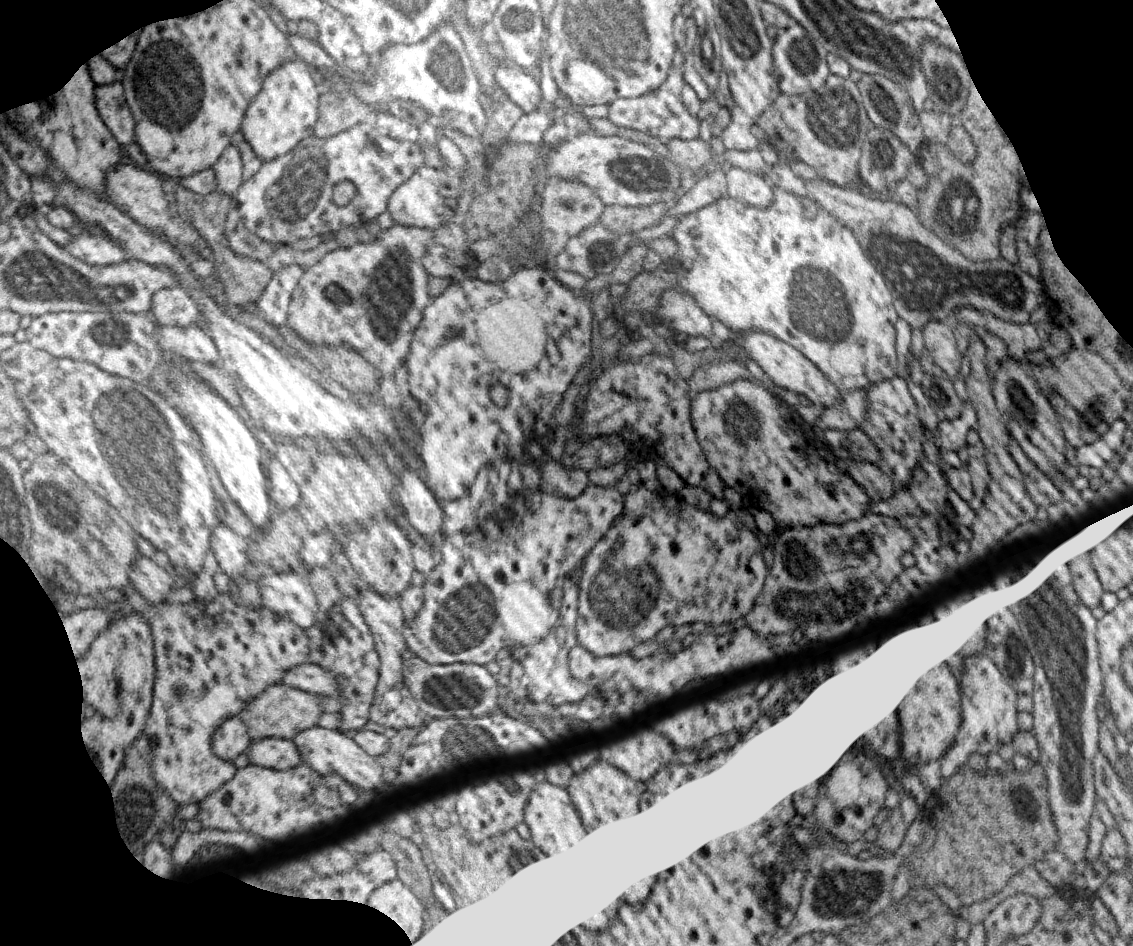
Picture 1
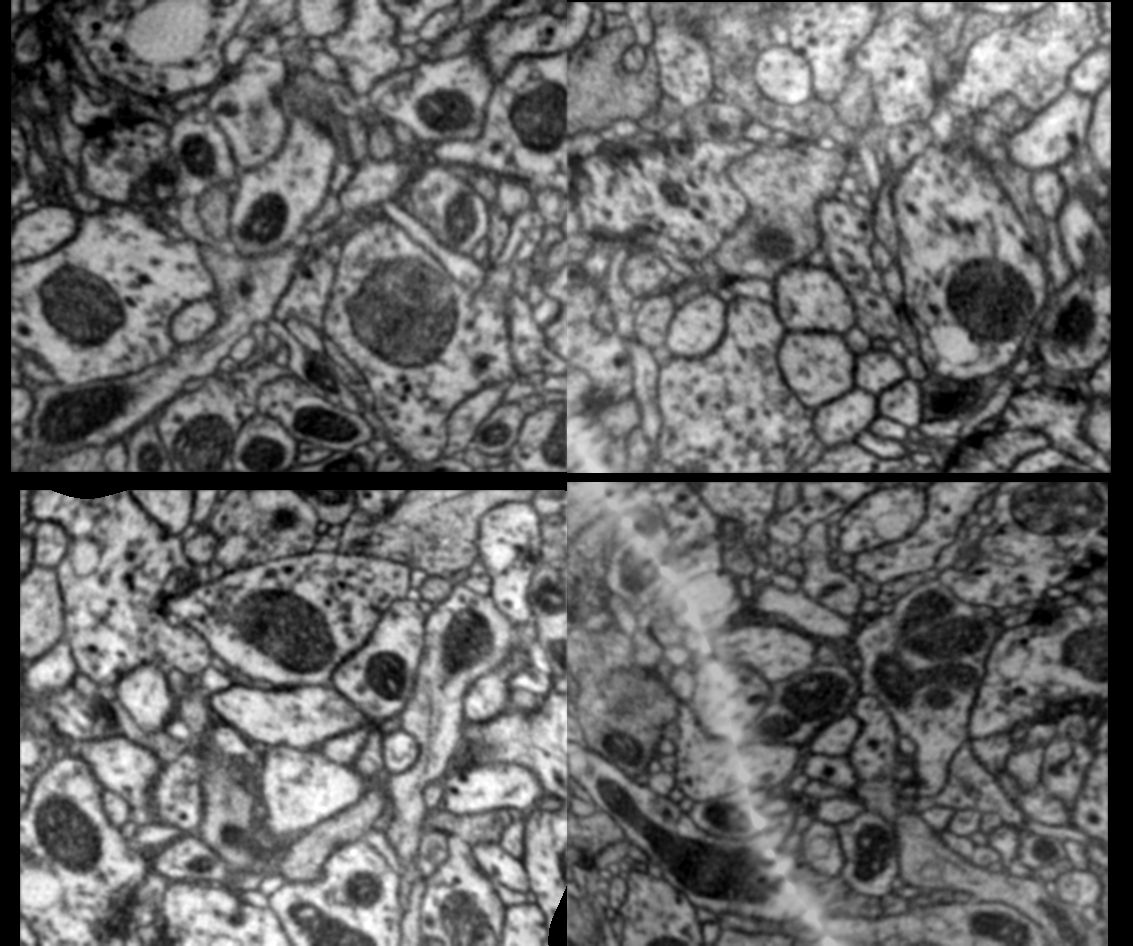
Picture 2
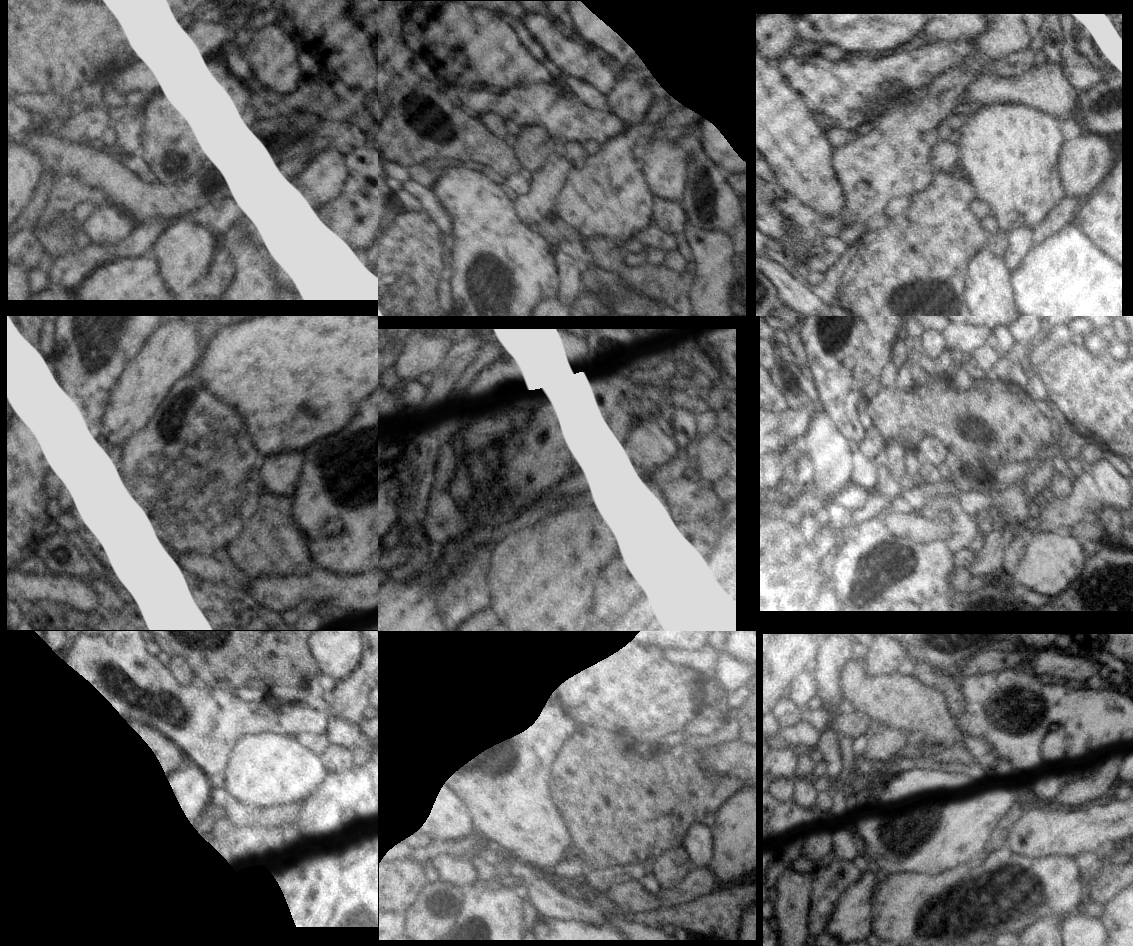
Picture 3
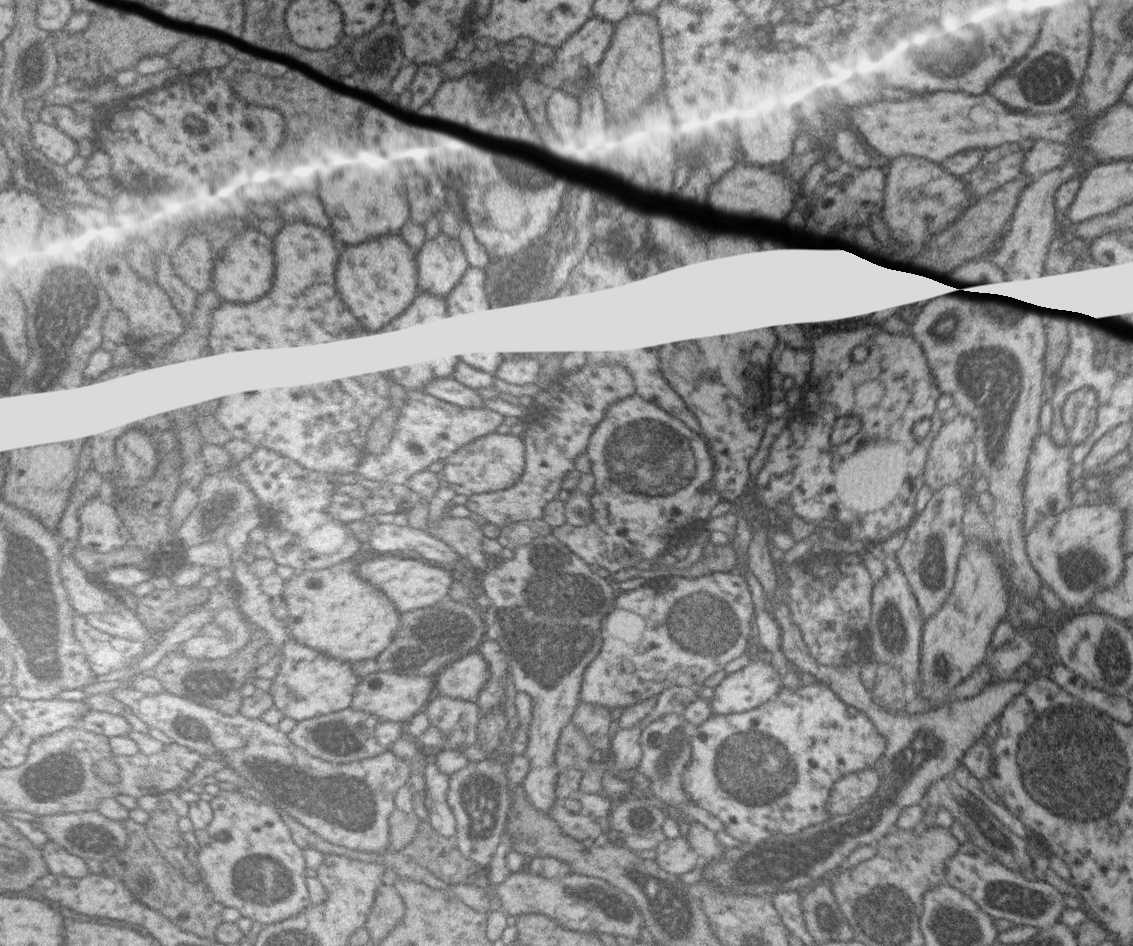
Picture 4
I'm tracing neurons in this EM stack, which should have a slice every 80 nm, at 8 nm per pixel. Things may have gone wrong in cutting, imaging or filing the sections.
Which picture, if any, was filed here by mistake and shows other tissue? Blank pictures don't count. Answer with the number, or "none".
3

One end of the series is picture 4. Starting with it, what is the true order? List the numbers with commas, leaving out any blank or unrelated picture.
4, 2, 1

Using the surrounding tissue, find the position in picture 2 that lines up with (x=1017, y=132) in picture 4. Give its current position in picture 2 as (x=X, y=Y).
(x=376, y=725)

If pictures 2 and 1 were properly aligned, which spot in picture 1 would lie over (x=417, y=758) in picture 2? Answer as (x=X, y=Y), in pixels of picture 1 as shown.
(x=173, y=286)

